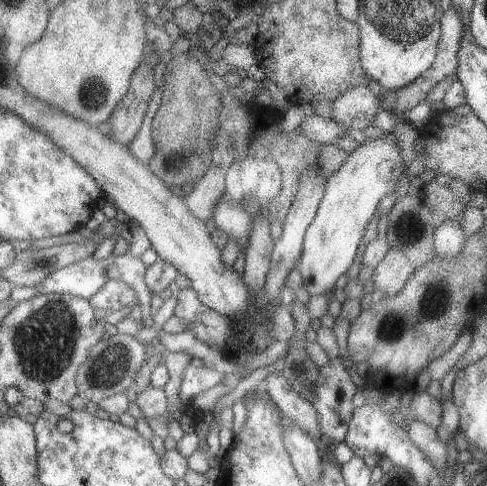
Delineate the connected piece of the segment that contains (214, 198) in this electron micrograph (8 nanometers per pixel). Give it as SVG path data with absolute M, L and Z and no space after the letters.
M213 166L199 182L195 183L194 189L185 197L186 206L191 208L195 217L201 221L212 218L216 212L220 200L226 194L227 170Z

